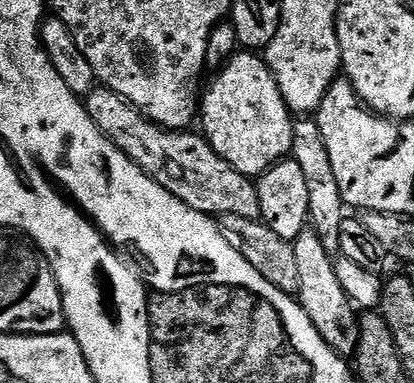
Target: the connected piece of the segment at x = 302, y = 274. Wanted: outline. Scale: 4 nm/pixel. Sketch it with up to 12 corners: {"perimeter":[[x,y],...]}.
{"perimeter":[[312,228],[293,242],[296,296],[342,358],[356,354],[359,313]]}

